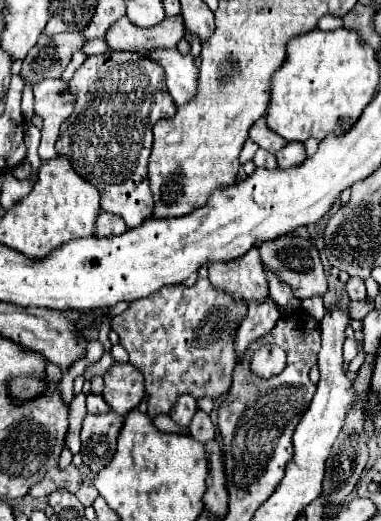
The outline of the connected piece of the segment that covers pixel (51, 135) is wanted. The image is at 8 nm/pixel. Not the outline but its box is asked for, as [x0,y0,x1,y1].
[33,80,77,158]

